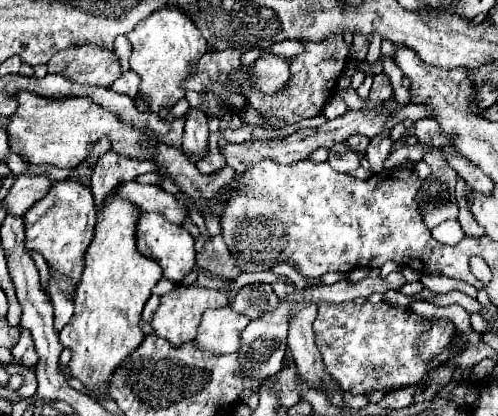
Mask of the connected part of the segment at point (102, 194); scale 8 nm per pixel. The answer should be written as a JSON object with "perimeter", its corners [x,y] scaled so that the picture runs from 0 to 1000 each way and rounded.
{"perimeter":[[[213,363],[197,377],[197,392],[189,401],[185,421],[185,469],[193,488],[205,488],[233,445],[249,435],[265,435],[285,416],[313,411],[317,401],[305,387],[277,392],[273,382],[249,382],[249,373],[229,373],[229,363]]]}

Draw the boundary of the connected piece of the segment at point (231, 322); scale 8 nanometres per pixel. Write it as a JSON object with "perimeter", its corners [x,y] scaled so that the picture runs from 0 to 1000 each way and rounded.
{"perimeter":[[[462,738],[414,743],[390,825],[426,849],[474,849],[482,805],[498,776],[494,757],[478,757]]]}

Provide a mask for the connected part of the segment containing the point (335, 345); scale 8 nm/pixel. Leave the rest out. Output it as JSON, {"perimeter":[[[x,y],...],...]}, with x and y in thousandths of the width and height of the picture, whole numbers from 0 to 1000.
{"perimeter":[[[771,724],[763,728],[687,728],[687,733],[639,733],[639,757],[631,772],[635,834],[647,849],[655,887],[687,935],[707,950],[735,950],[739,940],[791,940],[819,925],[839,925],[847,906],[900,868],[916,834],[936,829],[940,800],[916,796],[904,829],[876,853],[876,863],[851,868],[839,844],[839,810],[847,810],[867,781],[871,762],[855,767],[815,738],[791,738]]]}

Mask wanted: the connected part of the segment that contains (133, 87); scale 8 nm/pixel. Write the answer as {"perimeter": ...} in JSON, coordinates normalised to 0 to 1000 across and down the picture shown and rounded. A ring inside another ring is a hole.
{"perimeter":[[[249,171],[241,190],[233,190],[225,200],[225,219],[233,224],[249,224],[249,228],[261,228],[265,238],[277,228],[277,204],[281,204],[281,190],[269,171]]]}

